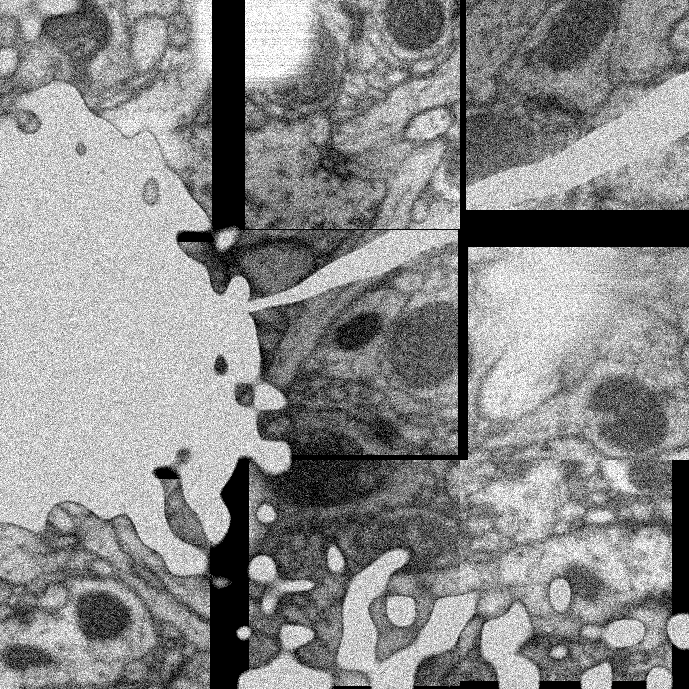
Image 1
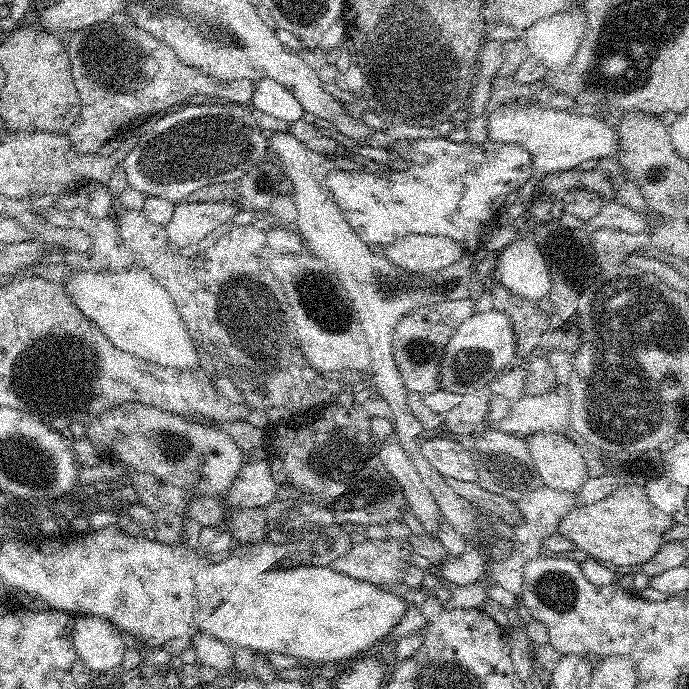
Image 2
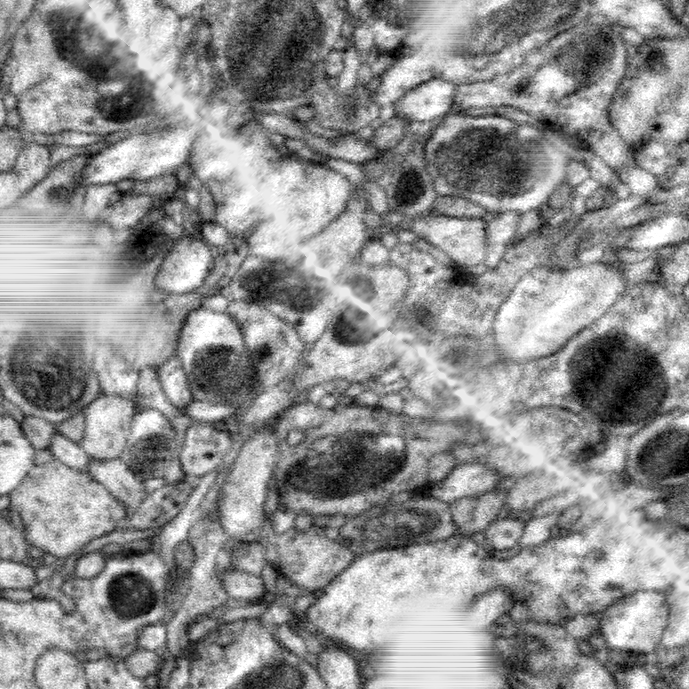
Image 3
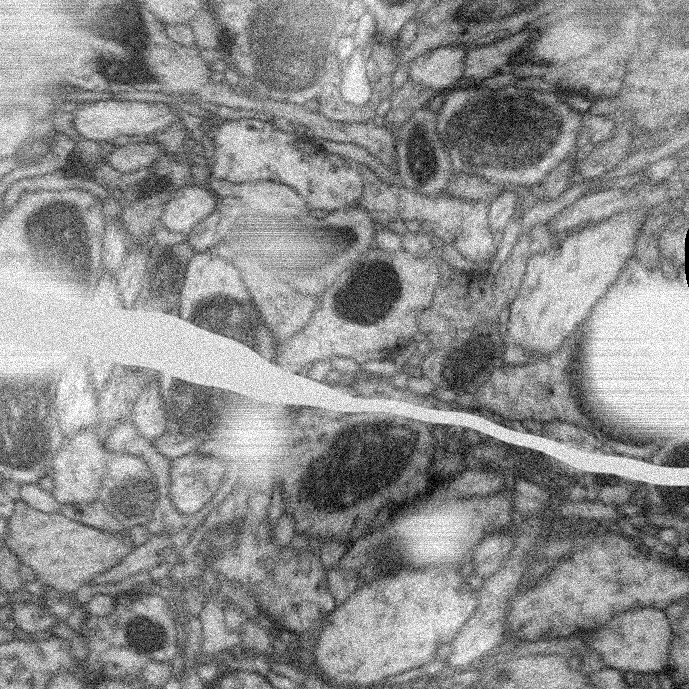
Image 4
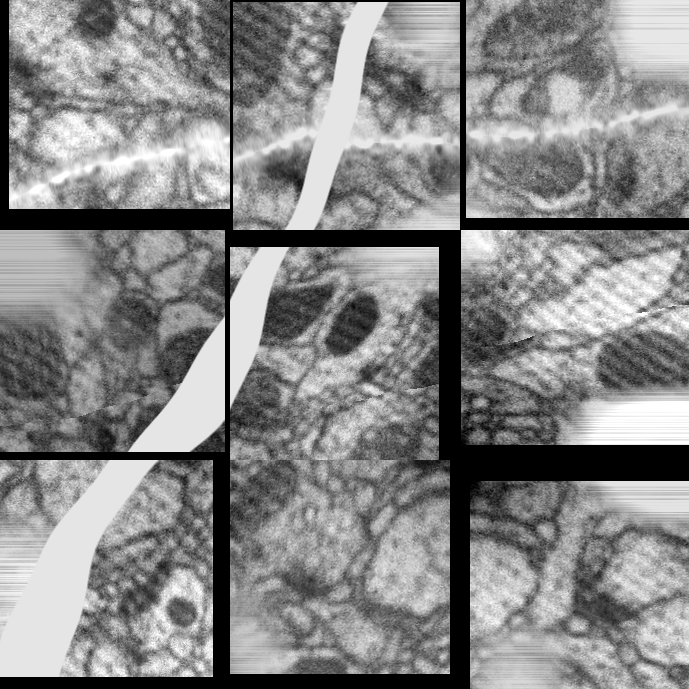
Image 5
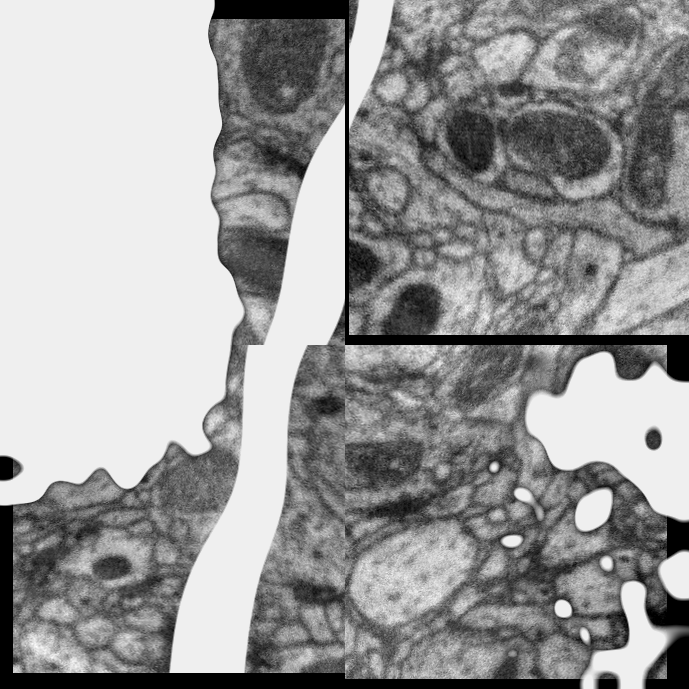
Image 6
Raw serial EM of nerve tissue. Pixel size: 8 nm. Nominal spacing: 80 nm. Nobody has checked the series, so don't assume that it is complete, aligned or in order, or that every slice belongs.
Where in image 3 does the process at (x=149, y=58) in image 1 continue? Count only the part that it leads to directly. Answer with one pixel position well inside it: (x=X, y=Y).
(x=153, y=30)

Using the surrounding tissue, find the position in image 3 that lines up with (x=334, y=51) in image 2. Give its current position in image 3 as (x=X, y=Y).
(x=355, y=42)

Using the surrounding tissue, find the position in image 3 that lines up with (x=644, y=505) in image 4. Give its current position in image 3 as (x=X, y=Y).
(x=628, y=472)

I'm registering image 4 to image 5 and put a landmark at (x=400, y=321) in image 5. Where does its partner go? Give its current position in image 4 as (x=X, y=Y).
(x=428, y=302)

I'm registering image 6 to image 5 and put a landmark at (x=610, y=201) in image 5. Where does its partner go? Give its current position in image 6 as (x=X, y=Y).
(x=637, y=182)

